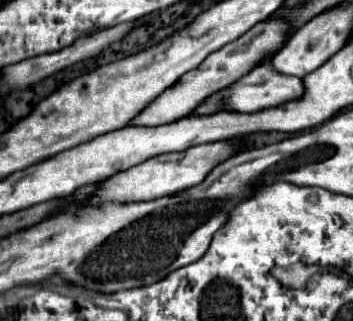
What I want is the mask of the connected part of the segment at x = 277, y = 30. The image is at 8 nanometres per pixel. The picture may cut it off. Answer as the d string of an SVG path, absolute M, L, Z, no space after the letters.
M264 20L256 24L238 40L222 46L218 52L212 52L196 70L186 72L174 86L170 86L154 102L150 102L150 106L146 106L146 110L142 110L138 118L134 118L134 126L160 126L192 114L210 94L216 94L218 90L234 84L238 78L248 74L266 54L276 54L284 46L288 30L290 28L284 20Z

